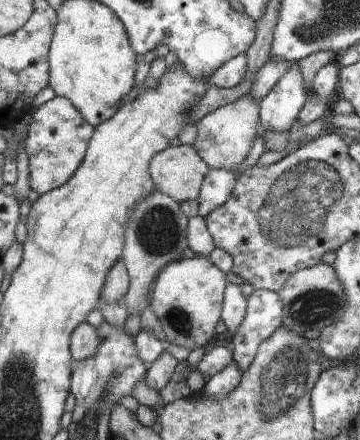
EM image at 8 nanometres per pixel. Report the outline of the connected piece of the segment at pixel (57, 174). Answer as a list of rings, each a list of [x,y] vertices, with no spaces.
[[[57,95],[53,100],[41,105],[34,115],[26,143],[32,170],[31,189],[42,196],[68,185],[77,174],[86,161],[96,128],[64,96]]]

